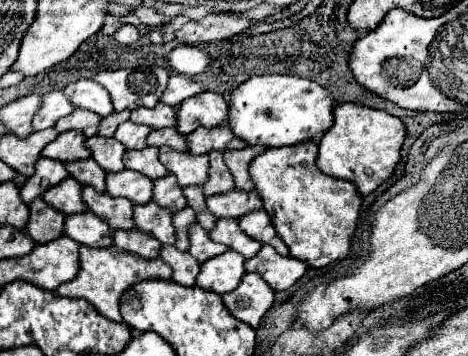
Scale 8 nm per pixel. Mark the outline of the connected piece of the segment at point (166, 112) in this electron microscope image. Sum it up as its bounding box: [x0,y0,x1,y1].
[131,103,177,129]

